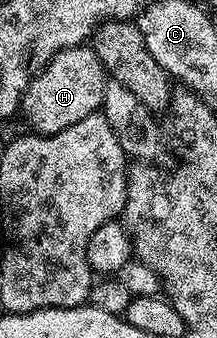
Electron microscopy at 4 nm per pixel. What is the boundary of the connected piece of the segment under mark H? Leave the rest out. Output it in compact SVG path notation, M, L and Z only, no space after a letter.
M81 45L71 47L65 51L58 52L53 59L39 68L40 76L33 78L24 91L22 100L22 115L28 118L28 123L33 132L37 135L53 135L62 129L70 129L82 117L90 117L97 114L104 105L104 84L106 82L106 72L100 59L96 56L91 46Z

